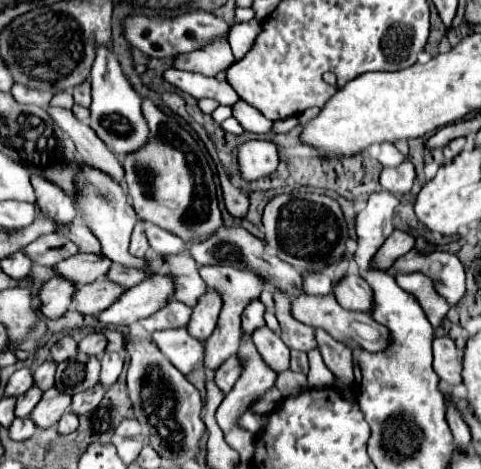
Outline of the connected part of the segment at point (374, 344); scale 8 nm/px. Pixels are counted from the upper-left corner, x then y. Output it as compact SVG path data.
M300 295L292 303L292 315L306 325L314 325L314 327L322 327L322 329L330 331L330 335L334 339L348 345L350 349L364 347L366 351L384 351L386 343L390 343L390 331L386 331L386 327L382 327L380 323L374 323L374 319L370 319L370 315L366 315L366 313L354 313L354 311L342 309L336 303L334 295L326 295L326 297Z

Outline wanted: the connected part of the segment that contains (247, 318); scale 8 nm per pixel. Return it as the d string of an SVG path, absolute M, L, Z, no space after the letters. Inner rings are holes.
M256 299L254 303L246 305L246 311L242 313L242 329L248 335L252 335L254 329L258 329L258 327L264 325L264 317L262 317L264 311L266 311L266 307L264 307L264 303L260 299Z

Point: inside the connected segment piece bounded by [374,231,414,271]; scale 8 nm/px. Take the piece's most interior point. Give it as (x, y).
(398, 243)

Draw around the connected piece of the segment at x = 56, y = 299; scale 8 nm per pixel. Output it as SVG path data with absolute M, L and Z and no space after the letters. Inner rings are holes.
M54 275L42 289L40 289L40 309L46 317L50 319L58 319L66 313L66 309L70 307L72 299L74 299L74 291L78 287L74 287L74 283L66 283L66 279L58 279L58 275Z

